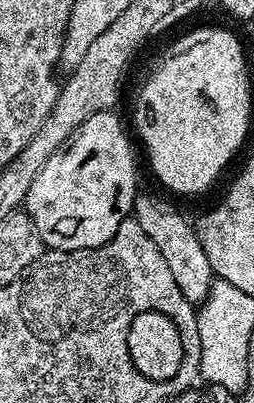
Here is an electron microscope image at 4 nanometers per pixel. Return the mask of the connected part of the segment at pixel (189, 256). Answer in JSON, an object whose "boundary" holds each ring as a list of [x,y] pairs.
{"boundary":[[[138,194],[133,201],[132,218],[143,225],[143,233],[155,241],[159,253],[163,253],[163,261],[171,268],[171,273],[175,276],[175,285],[187,297],[187,301],[194,305],[205,302],[209,295],[209,287],[215,281],[211,261],[207,261],[207,253],[203,253],[203,245],[197,236],[197,228],[192,222],[188,223],[171,204],[165,199],[160,199],[157,195]]]}

